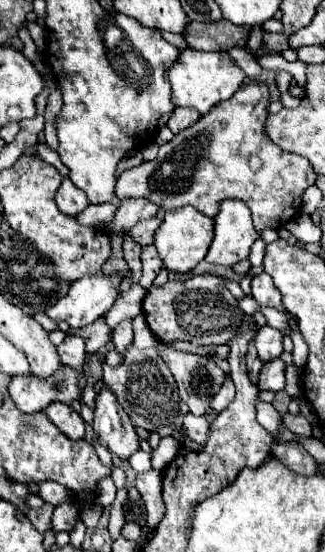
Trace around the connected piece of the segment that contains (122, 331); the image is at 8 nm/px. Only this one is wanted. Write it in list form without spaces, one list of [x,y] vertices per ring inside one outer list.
[[[125,319],[113,329],[113,345],[115,345],[115,351],[119,355],[125,355],[125,351],[129,349],[129,345],[133,341],[133,325],[131,325],[131,321],[133,319]]]

